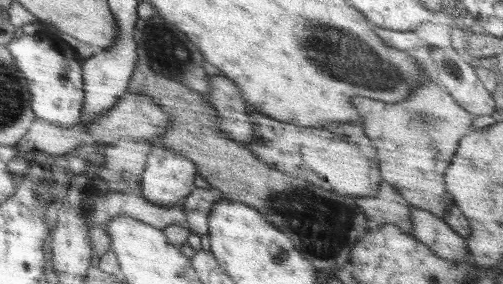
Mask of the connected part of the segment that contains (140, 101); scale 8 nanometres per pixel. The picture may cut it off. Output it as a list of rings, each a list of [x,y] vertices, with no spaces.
[[[130,94],[120,97],[116,105],[110,106],[101,116],[87,123],[86,131],[97,140],[98,143],[116,144],[121,140],[136,140],[148,142],[156,136],[162,136],[171,127],[171,117],[163,112],[163,109],[152,97],[142,94]]]

